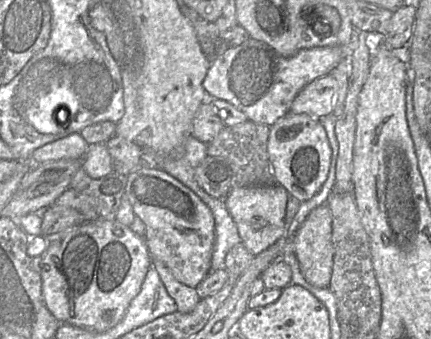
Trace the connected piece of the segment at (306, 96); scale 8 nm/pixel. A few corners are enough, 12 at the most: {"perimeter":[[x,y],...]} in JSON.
{"perimeter":[[330,74],[297,94],[289,113],[330,115],[336,81]]}

